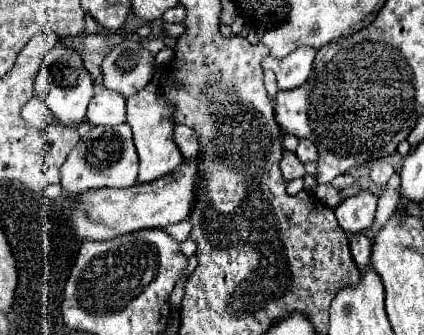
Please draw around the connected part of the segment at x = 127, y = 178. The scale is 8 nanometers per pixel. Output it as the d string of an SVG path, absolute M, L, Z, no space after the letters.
M128 123L116 125L110 131L100 129L100 137L84 137L78 141L78 145L70 151L66 157L62 169L62 187L64 191L76 195L84 193L94 187L114 187L114 189L126 189L136 183L138 177L138 155L132 143L132 131Z

